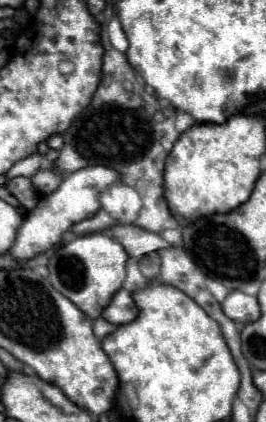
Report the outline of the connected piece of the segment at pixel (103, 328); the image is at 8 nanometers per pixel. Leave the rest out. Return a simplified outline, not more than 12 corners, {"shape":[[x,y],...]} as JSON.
{"shape":[[104,319],[92,321],[94,335],[98,339],[108,337],[112,329],[118,327],[104,321]]}

